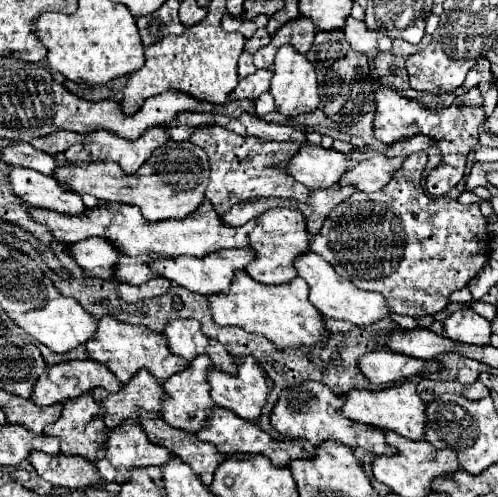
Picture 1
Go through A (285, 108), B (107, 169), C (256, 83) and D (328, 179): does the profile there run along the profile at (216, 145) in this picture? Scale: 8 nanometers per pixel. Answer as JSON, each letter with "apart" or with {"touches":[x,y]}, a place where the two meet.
{"A":"apart","B":{"touches":[209,172]},"C":"apart","D":{"touches":[292,175]}}

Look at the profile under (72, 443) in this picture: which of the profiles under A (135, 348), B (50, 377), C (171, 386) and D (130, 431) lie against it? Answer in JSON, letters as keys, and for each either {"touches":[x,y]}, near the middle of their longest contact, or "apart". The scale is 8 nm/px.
{"A":"apart","B":{"touches":[76,397]},"C":"apart","D":{"touches":[104,447]}}

